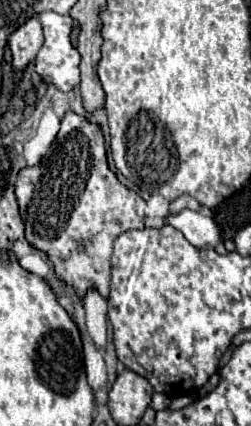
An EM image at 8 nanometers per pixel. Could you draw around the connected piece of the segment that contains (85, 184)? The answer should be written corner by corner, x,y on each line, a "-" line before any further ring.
66,113
60,133
46,159
36,167
26,167
20,171
16,181
16,199
20,205
20,217
26,225
26,239
48,255
56,275
68,285
74,285
80,297
84,297
88,289
96,289
102,297
108,297
114,239
128,229
144,229
146,202
138,193
124,187
108,169
104,135
100,127
88,123
76,113

